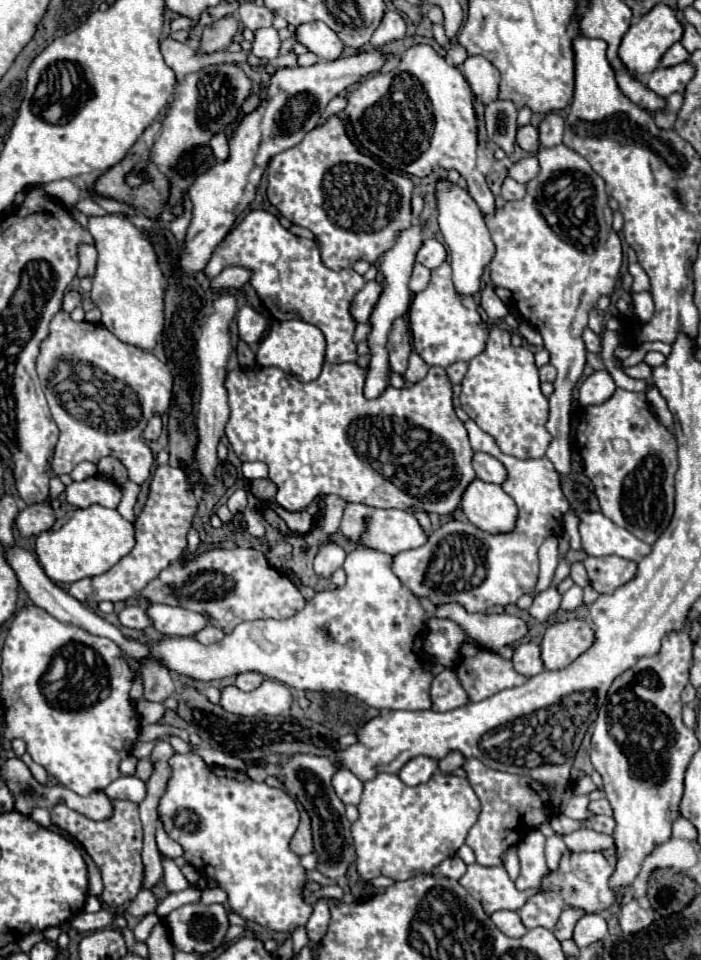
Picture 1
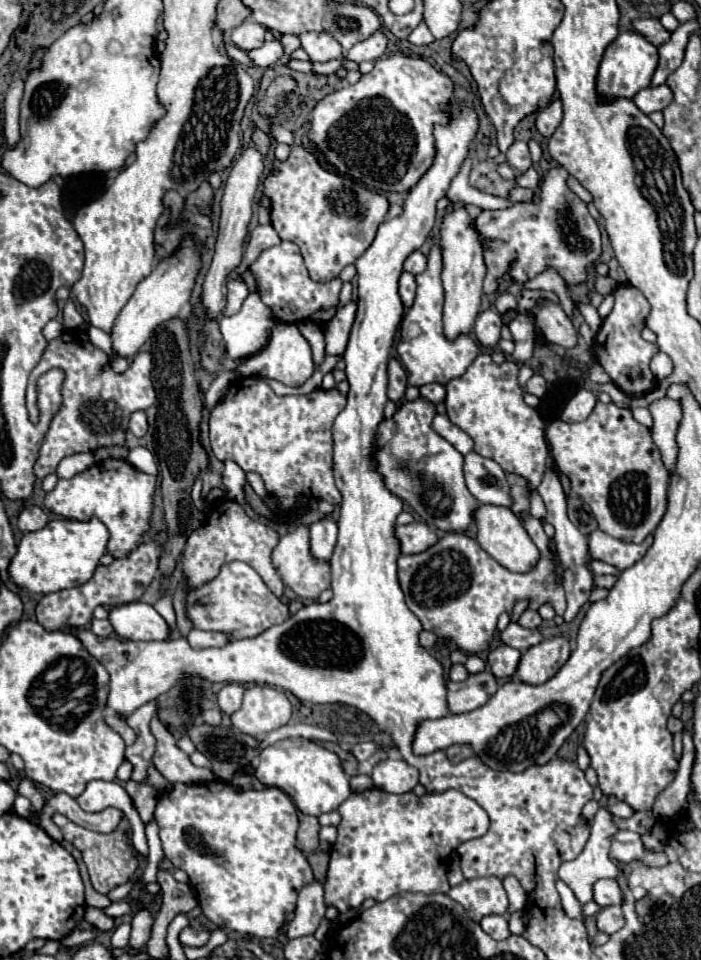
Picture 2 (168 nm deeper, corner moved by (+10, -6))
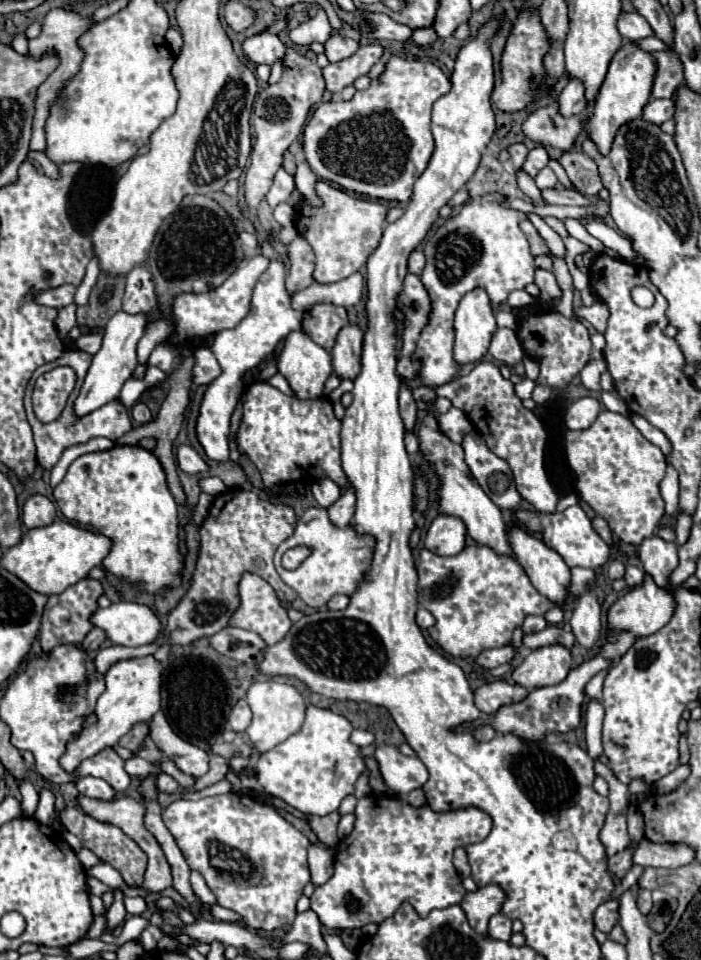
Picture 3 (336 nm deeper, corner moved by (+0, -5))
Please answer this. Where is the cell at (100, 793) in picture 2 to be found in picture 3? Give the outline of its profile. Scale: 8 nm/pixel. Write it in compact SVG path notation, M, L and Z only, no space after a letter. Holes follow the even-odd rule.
M87 776L87 778L81 778L77 784L77 790L83 794L83 796L89 796L93 800L113 800L117 796L117 792L113 790L113 786L109 786L105 780L101 778L93 778L93 776Z

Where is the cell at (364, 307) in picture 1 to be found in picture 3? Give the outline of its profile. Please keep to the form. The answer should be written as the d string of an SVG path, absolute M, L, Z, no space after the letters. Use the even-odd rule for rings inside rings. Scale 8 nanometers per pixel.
M347 324L337 334L335 346L331 350L333 368L339 378L353 380L359 374L359 358L363 346L363 330L357 324Z

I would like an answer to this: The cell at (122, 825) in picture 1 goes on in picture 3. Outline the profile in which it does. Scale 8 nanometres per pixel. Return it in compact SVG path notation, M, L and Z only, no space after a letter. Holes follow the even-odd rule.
M67 806L67 808L63 808L63 810L59 812L59 822L65 826L65 830L69 830L71 834L75 834L75 836L81 840L83 848L95 852L101 862L111 864L111 866L123 876L123 880L125 880L129 886L141 886L141 884L143 884L143 876L145 876L145 870L147 870L147 856L145 856L145 852L143 852L131 838L127 838L117 826L101 824L101 822L93 820L91 816L83 814L81 810L71 808L71 806Z

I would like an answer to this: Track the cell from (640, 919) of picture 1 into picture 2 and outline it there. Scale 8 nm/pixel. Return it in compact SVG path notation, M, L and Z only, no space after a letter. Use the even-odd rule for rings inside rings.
M603 907L599 913L597 913L597 929L603 931L603 933L615 933L623 927L623 913L621 913L621 907Z

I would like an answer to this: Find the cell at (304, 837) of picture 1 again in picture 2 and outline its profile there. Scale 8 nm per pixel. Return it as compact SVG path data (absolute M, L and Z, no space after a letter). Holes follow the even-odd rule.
M301 815L299 831L297 831L297 847L305 853L313 853L319 847L319 819Z

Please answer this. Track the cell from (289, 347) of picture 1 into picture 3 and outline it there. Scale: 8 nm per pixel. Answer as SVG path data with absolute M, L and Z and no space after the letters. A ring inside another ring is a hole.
M291 332L277 356L277 370L287 378L295 396L305 400L323 396L323 384L333 372L333 364L329 352L305 332Z

